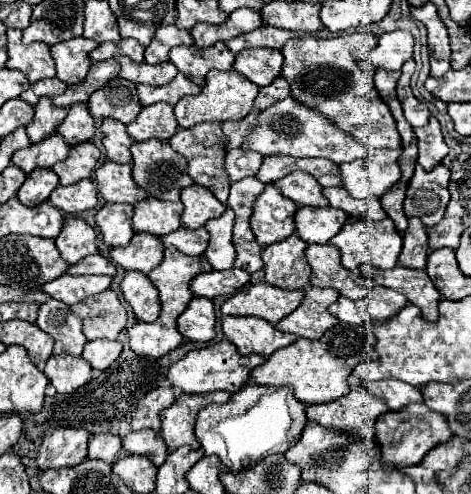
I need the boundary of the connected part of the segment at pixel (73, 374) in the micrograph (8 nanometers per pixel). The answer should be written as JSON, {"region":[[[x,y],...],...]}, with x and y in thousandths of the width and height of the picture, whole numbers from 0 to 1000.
{"region":[[[108,719],[96,735],[96,759],[121,796],[151,796],[197,763],[193,739],[155,719]]]}

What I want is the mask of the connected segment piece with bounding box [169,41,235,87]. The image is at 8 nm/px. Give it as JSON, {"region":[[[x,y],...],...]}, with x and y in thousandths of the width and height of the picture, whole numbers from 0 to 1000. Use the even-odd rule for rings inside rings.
{"region":[[[456,87],[444,99],[418,99],[414,91],[384,91],[367,95],[363,107],[363,128],[410,168],[431,176],[435,152],[448,140],[465,144],[490,144],[495,140],[495,119],[499,111],[482,99],[478,87]]]}

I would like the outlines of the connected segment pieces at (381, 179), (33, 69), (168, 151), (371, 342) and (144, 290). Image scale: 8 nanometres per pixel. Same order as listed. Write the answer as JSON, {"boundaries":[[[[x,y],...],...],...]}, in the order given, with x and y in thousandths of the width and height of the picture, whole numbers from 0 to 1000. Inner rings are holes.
{"boundaries":[[[[796,302],[788,318],[724,330],[724,379],[758,403],[775,403],[783,395],[809,399],[851,362],[851,342],[843,330],[847,314],[851,306]]],[[[15,59],[15,136],[19,140],[40,140],[49,144],[66,168],[117,156],[117,128],[104,111],[104,91],[96,87],[66,87],[53,91],[45,83],[45,63],[40,59]]],[[[338,281],[316,285],[287,285],[278,294],[282,310],[282,362],[295,379],[304,379],[321,399],[329,403],[355,403],[355,407],[380,407],[380,387],[389,379],[410,374],[414,366],[393,346],[393,322],[380,318],[380,310],[355,289]]],[[[715,654],[682,686],[631,686],[622,698],[588,706],[558,739],[533,751],[533,767],[546,779],[618,783],[626,804],[652,820],[694,816],[741,796],[737,767],[766,731],[796,723],[796,690],[800,682],[779,658]]],[[[265,549],[257,589],[295,650],[329,650],[338,642],[338,593],[312,557],[291,549]]]]}

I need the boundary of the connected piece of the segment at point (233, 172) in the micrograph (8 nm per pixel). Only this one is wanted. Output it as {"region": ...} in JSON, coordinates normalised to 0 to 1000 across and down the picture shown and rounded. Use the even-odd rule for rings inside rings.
{"region":[[[490,302],[478,322],[478,338],[482,338],[490,370],[520,358],[541,358],[554,334],[554,322],[558,318],[550,310],[529,310],[524,302]]]}

